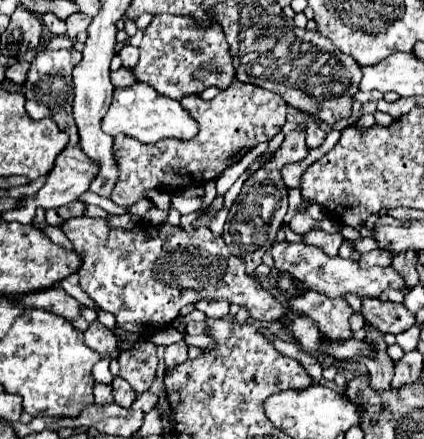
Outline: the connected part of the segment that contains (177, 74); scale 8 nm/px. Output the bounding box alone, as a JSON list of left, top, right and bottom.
[133,16,235,100]

